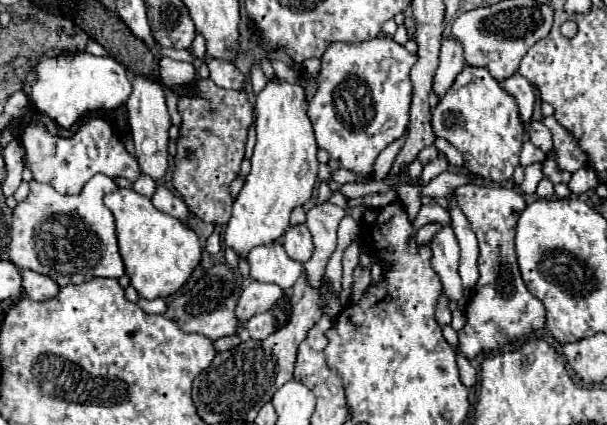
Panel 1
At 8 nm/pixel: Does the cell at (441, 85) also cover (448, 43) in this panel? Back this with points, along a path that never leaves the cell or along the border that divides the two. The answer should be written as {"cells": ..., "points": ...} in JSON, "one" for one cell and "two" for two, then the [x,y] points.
{"cells":"one","points":[[446,64]]}

